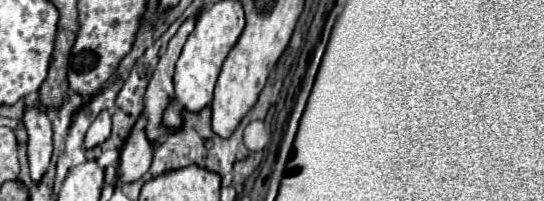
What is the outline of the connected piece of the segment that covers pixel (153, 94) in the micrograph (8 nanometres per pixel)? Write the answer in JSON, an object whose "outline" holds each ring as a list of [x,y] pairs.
{"outline":[[[189,18],[181,24],[181,28],[177,30],[177,34],[171,38],[169,42],[169,48],[165,52],[165,56],[161,56],[157,68],[155,68],[155,74],[147,86],[147,94],[145,94],[145,110],[149,114],[147,118],[147,134],[149,134],[149,140],[155,142],[155,138],[159,134],[165,134],[167,130],[163,128],[161,124],[161,114],[165,110],[165,106],[169,104],[169,98],[173,96],[173,72],[175,72],[175,64],[181,56],[181,50],[183,50],[183,44],[187,42],[187,36],[193,32],[195,28],[195,20]]]}

